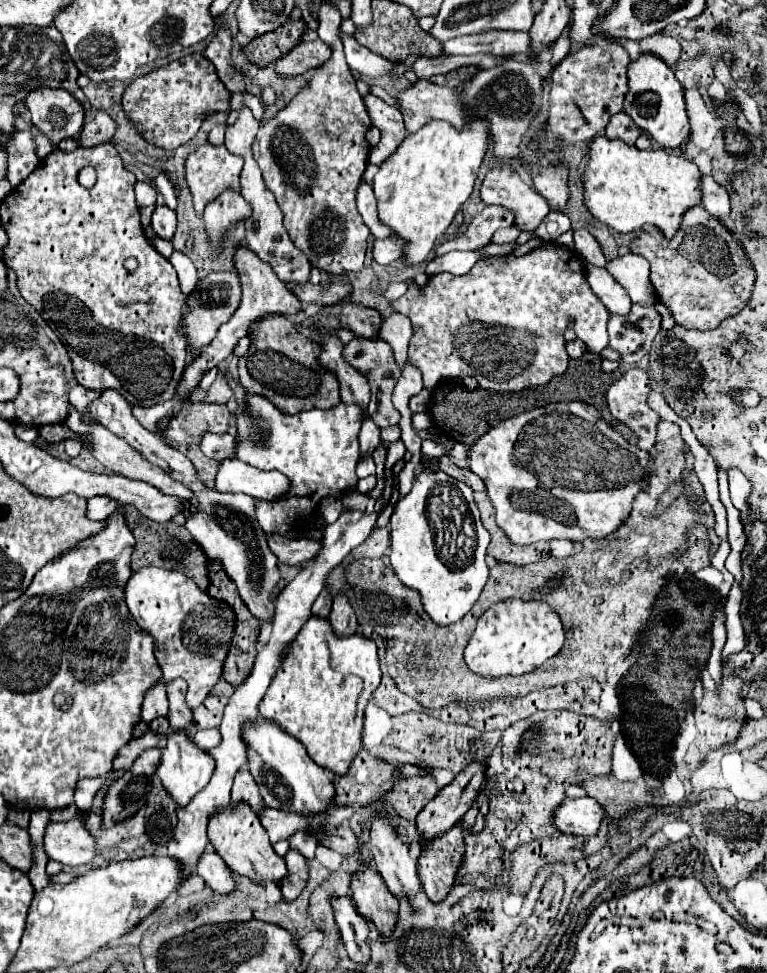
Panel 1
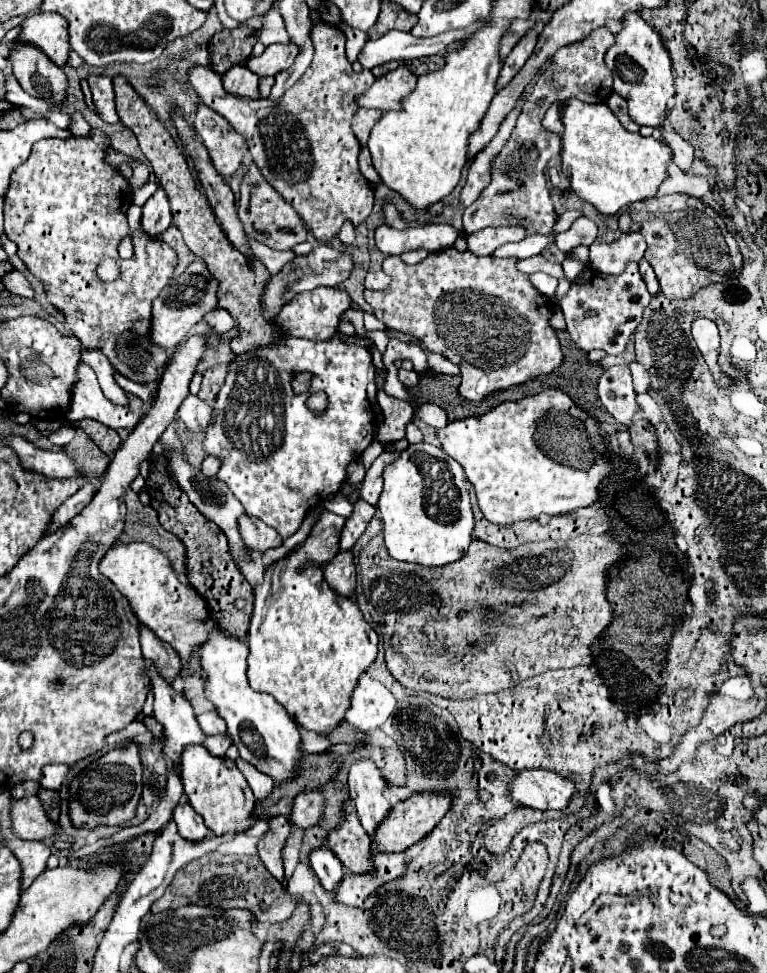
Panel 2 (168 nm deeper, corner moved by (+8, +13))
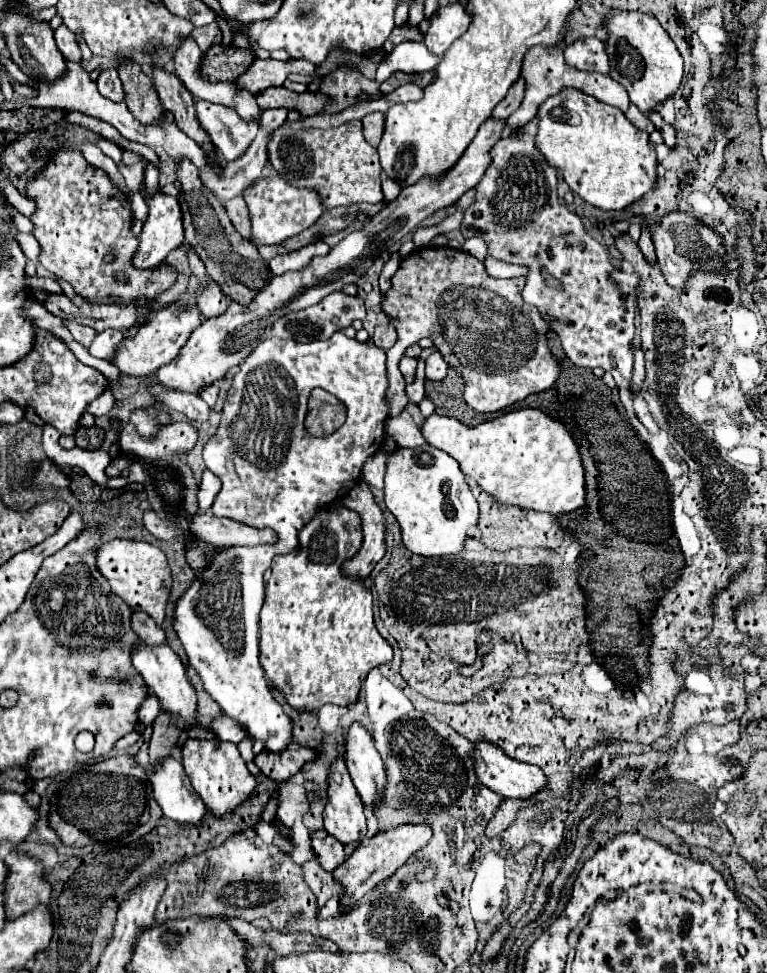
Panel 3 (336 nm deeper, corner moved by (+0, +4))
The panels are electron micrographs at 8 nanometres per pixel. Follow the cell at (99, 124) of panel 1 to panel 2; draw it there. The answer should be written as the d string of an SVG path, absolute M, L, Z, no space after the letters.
M90 76L88 84L90 84L90 92L92 92L92 102L94 102L96 114L104 122L116 124L118 122L118 114L116 114L116 106L114 106L112 80L108 76Z

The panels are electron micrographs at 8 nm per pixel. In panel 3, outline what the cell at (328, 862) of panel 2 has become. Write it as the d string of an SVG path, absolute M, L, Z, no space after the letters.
M318 829L310 833L310 839L320 865L332 873L334 865L338 865L338 861L342 861L344 857L344 845L338 839L334 839L326 829Z

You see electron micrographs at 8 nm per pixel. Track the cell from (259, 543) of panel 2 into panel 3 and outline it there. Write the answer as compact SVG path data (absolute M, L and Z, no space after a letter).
M194 515L188 521L190 533L204 545L232 547L232 545L260 545L274 543L276 533L272 529L254 529L248 525L238 525L238 521L220 519L214 515Z

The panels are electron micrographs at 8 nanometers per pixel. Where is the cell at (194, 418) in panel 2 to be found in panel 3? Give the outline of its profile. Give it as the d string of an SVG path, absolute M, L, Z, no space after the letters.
M150 385L148 391L150 391L150 395L154 397L156 403L162 403L162 405L174 409L174 411L182 411L190 421L196 421L196 423L208 421L210 407L198 395L164 389L162 385Z

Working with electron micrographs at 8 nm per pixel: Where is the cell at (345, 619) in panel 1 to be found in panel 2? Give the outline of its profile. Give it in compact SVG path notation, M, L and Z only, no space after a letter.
M340 552L332 558L324 570L324 578L334 592L350 598L356 586L356 566L350 552Z

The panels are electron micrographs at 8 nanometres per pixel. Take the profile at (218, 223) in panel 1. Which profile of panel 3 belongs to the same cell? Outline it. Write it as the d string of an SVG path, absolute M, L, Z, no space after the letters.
M196 99L196 117L226 161L234 161L246 153L256 137L262 113L264 109L258 111L258 121L244 121L232 107Z

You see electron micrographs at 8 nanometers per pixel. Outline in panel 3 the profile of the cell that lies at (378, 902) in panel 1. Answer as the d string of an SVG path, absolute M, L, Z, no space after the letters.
M338 757L330 765L328 775L328 803L324 807L324 829L338 837L344 845L366 839L364 803L348 775L344 759Z

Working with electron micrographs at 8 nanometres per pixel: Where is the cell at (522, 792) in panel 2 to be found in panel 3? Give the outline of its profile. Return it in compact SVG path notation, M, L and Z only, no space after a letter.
M476 741L474 743L472 761L474 761L476 777L482 781L482 785L490 787L492 791L500 793L502 797L530 799L536 791L544 789L544 785L546 785L546 777L540 769L536 769L534 765L528 765L528 763L522 763L522 761L516 761L516 759L508 757L498 745L494 745L490 741Z

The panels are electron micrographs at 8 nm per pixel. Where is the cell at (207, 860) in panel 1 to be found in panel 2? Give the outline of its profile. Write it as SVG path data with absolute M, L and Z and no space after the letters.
M188 802L178 804L174 808L174 812L172 812L172 818L178 824L178 832L182 834L182 838L192 840L194 844L198 844L198 842L202 842L202 840L206 840L206 838L212 836L210 830L204 826L202 816L198 816L194 812L194 808L190 808Z

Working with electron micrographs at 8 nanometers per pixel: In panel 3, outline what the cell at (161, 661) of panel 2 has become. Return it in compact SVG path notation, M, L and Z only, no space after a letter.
M132 611L132 631L146 641L148 645L160 645L166 643L164 631L142 611Z

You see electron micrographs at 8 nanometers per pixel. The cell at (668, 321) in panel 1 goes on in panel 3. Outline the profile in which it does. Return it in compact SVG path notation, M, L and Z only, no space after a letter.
M650 229L642 231L638 245L640 245L642 253L648 257L648 261L656 261L656 253L654 253L654 243L652 243L652 235L650 235Z

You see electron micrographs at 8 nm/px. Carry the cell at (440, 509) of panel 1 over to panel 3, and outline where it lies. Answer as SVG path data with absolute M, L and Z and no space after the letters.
M420 445L414 449L396 447L392 453L386 453L386 477L384 477L384 501L386 507L396 515L400 529L402 529L402 541L406 549L412 553L424 555L424 557L444 557L462 551L464 539L468 537L468 531L476 527L478 523L478 503L464 481L464 473L460 471L460 465L454 457L450 457L446 451L434 449L432 445Z

